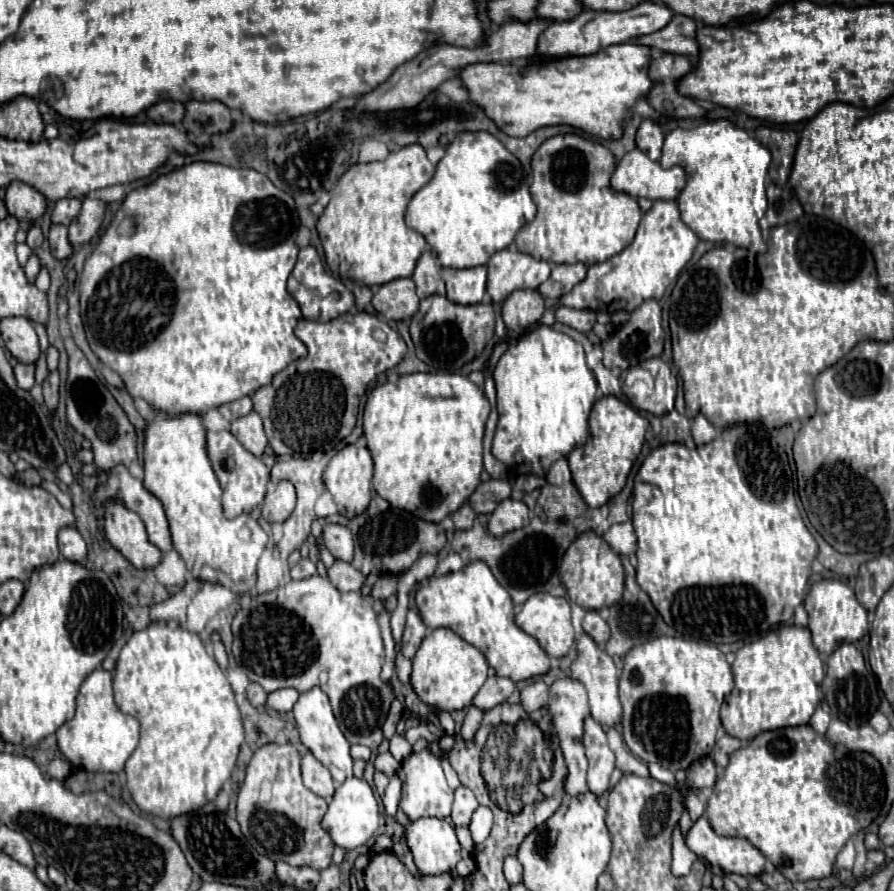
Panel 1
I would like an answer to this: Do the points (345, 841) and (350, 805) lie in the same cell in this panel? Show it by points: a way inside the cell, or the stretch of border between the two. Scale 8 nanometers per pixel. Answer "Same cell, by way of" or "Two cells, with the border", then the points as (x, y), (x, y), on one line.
Same cell, by way of (349, 837)

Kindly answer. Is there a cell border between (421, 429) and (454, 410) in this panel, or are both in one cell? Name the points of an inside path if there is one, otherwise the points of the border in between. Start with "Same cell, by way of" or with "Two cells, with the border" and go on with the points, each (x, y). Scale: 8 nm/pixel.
Same cell, by way of (452, 417)

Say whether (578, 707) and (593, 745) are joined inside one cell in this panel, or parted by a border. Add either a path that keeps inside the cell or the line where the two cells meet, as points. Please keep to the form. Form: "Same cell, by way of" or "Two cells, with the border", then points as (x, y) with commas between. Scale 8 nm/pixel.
Two cells, with the border (589, 790), (587, 786), (587, 770), (589, 767), (589, 763), (586, 759), (582, 739), (584, 734), (584, 719), (586, 717), (591, 716)

